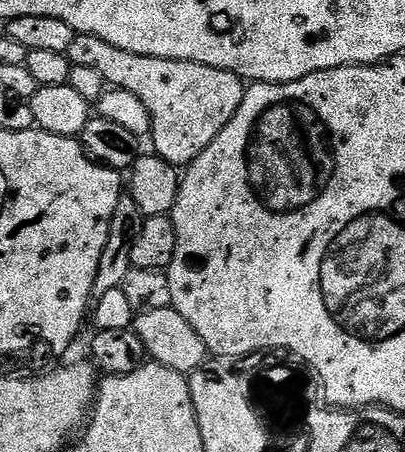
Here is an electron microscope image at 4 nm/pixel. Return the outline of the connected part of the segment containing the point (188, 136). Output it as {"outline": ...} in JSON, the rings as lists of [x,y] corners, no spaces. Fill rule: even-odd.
{"outline":[[[77,34],[67,55],[73,66],[95,68],[102,72],[109,87],[134,92],[134,96],[146,104],[152,125],[151,149],[156,157],[177,168],[187,168],[218,137],[222,128],[230,124],[244,99],[246,83],[234,76],[234,72],[186,60],[166,60],[122,52],[122,48],[114,48],[114,44],[106,44],[106,40],[98,36]]]}

